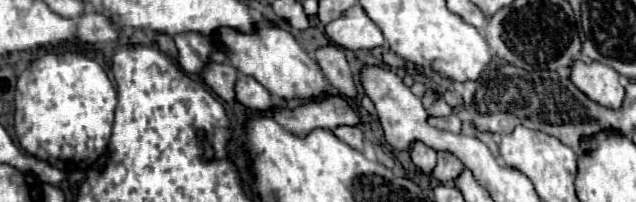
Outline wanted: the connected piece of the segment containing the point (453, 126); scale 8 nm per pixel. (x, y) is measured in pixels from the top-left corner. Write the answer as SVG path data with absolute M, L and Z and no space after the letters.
M448 115L448 117L428 117L430 125L434 125L436 129L444 129L450 133L460 133L460 119L458 115Z

